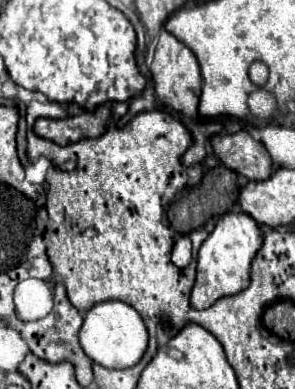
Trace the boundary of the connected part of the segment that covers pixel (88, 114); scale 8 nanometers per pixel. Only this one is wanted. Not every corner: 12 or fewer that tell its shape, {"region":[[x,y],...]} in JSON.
{"region":[[110,107],[38,119],[34,133],[58,145],[100,137]]}

